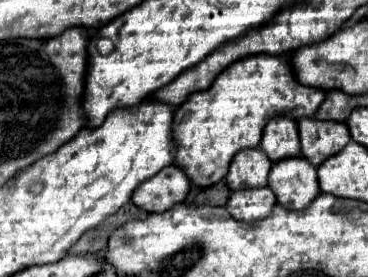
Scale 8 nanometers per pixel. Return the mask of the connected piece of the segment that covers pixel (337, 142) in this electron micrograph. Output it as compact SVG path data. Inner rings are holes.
M313 118L299 120L299 136L303 158L307 158L313 166L319 166L329 156L341 152L351 140L345 122L321 122Z

